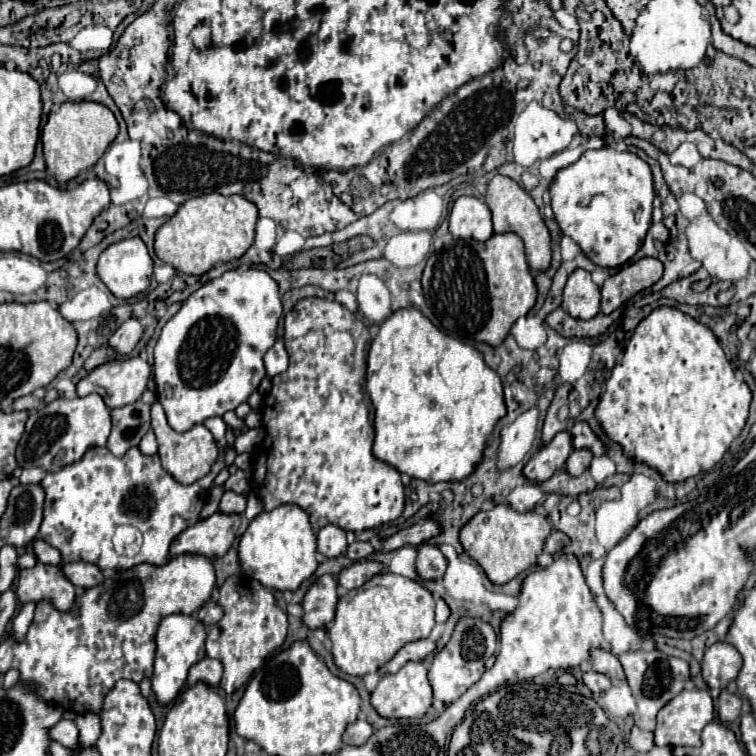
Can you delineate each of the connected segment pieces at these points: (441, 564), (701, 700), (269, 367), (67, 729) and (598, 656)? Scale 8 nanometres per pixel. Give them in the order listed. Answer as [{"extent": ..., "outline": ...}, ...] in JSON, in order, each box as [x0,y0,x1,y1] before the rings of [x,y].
[{"extent":[417,544,447,580],"outline":[[[421,544],[417,548],[417,574],[423,580],[441,580],[447,570],[447,558],[435,544]]]},{"extent":[657,690,713,746],"outline":[[[683,690],[657,714],[657,746],[699,746],[701,730],[713,720],[713,700],[707,690]]]},{"extent":[265,338,289,378],"outline":[[[279,338],[275,342],[275,346],[269,348],[267,354],[265,354],[265,370],[267,370],[267,376],[273,378],[275,374],[285,372],[287,370],[287,364],[289,364],[289,356],[287,356],[287,350],[285,350],[283,340]]]},{"extent":[49,720,81,754],"outline":[[[59,720],[49,730],[49,736],[53,740],[61,742],[65,748],[73,750],[73,754],[79,754],[81,752],[81,746],[79,746],[79,728],[75,726],[75,722],[71,722],[71,720]]]},{"extent":[589,650,625,680],"outline":[[[591,650],[591,660],[589,660],[589,664],[591,664],[591,668],[593,668],[595,672],[607,674],[609,678],[615,678],[615,680],[625,680],[623,666],[621,666],[621,662],[617,660],[617,656],[611,654],[611,652]]]}]

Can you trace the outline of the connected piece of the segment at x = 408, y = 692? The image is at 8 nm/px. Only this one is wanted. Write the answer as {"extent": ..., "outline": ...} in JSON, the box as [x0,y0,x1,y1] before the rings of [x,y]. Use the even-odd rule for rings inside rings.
{"extent":[371,662,431,718],"outline":[[[407,662],[397,674],[387,674],[371,692],[373,708],[385,718],[421,718],[431,706],[427,668]]]}

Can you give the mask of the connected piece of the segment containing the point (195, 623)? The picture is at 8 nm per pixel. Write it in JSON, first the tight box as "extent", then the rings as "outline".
{"extent":[153,614,207,704],"outline":[[[171,614],[165,616],[157,630],[157,654],[155,654],[155,674],[153,674],[153,692],[161,704],[169,704],[177,698],[181,688],[185,686],[189,668],[205,658],[205,638],[207,628],[197,616]]]}

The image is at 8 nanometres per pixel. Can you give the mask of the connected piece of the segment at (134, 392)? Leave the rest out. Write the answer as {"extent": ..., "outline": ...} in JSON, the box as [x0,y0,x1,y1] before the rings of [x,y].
{"extent":[77,356,151,408],"outline":[[[141,356],[123,360],[115,358],[93,368],[83,380],[79,380],[77,394],[87,396],[91,392],[97,392],[103,396],[109,408],[119,408],[141,398],[149,376],[151,366]]]}

